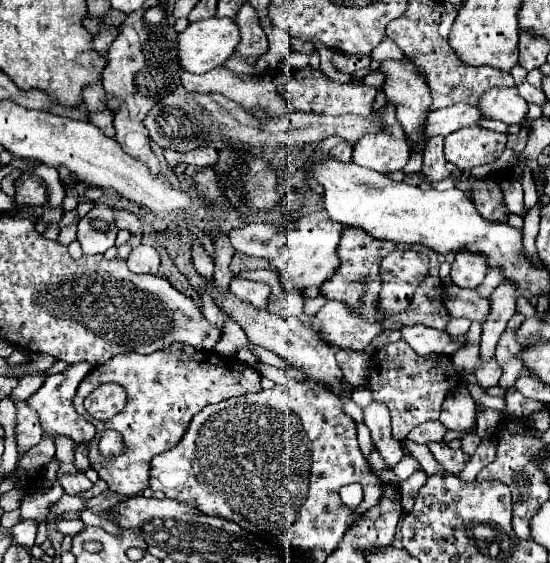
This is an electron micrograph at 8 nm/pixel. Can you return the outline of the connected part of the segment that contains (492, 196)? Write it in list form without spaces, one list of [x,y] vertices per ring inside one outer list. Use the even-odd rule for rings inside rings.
[[[499,179],[477,181],[473,191],[473,201],[481,217],[489,221],[507,221],[509,211],[503,205],[503,195],[499,189]]]

